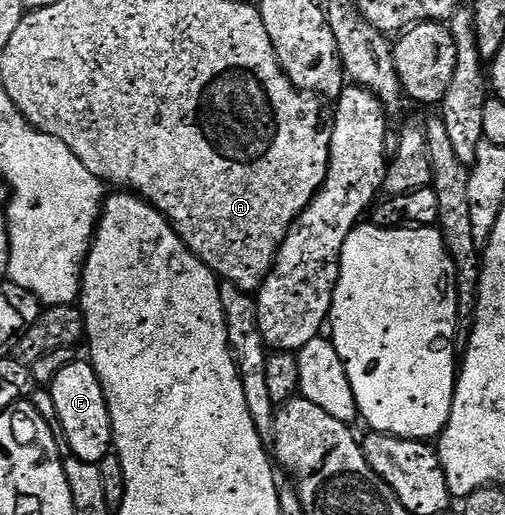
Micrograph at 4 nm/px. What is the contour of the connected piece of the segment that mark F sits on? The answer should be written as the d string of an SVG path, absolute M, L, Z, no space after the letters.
M88 361L69 363L48 384L52 401L56 401L56 417L60 417L62 439L70 446L69 454L80 461L101 464L111 454L114 430L104 401L102 382Z

